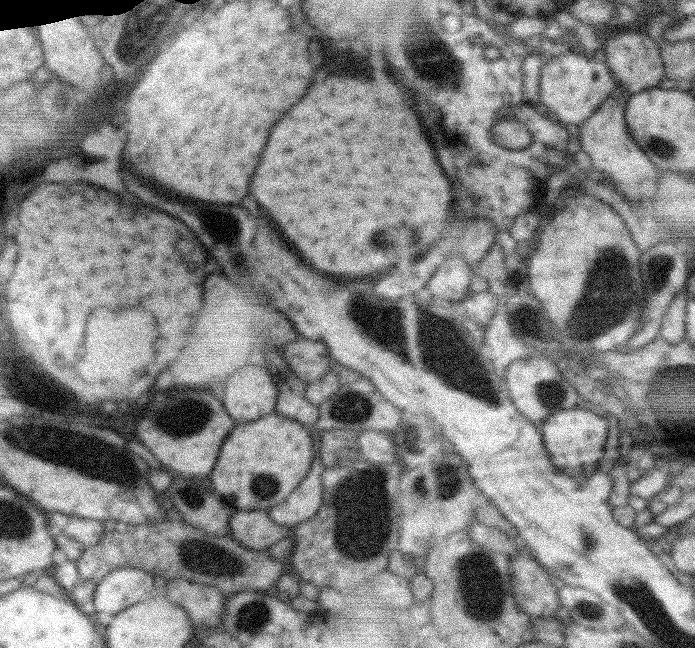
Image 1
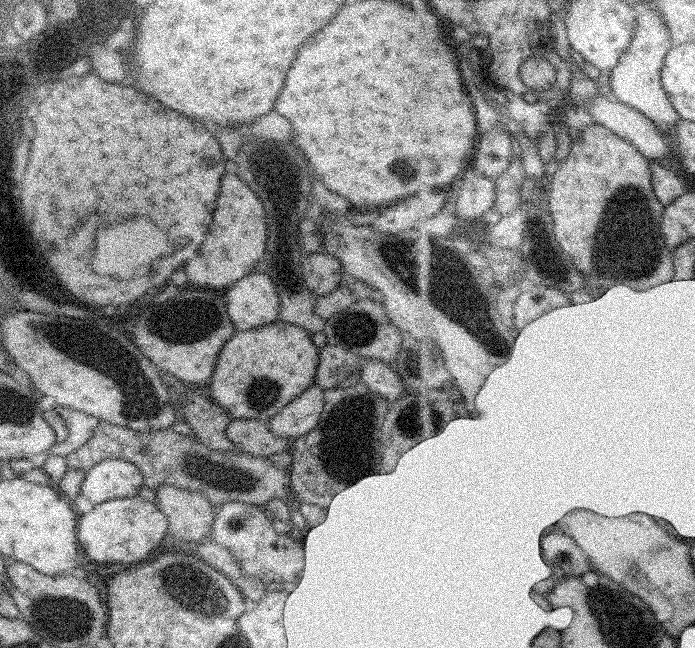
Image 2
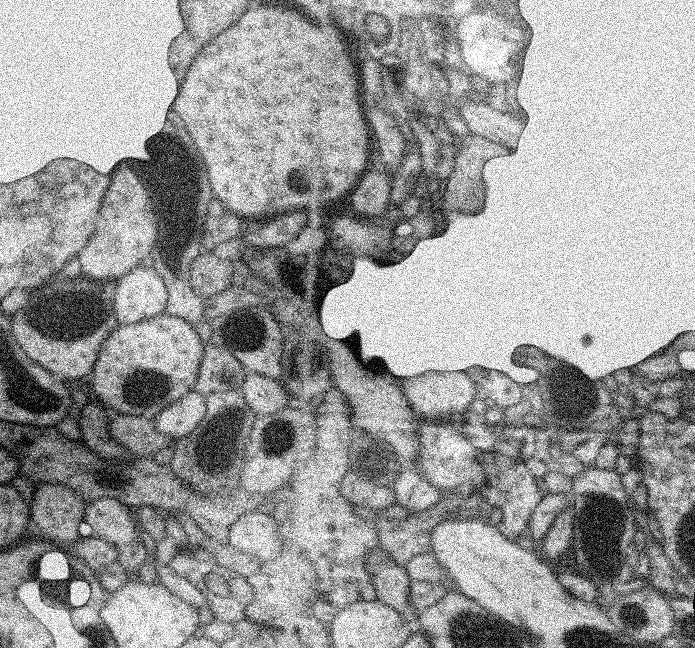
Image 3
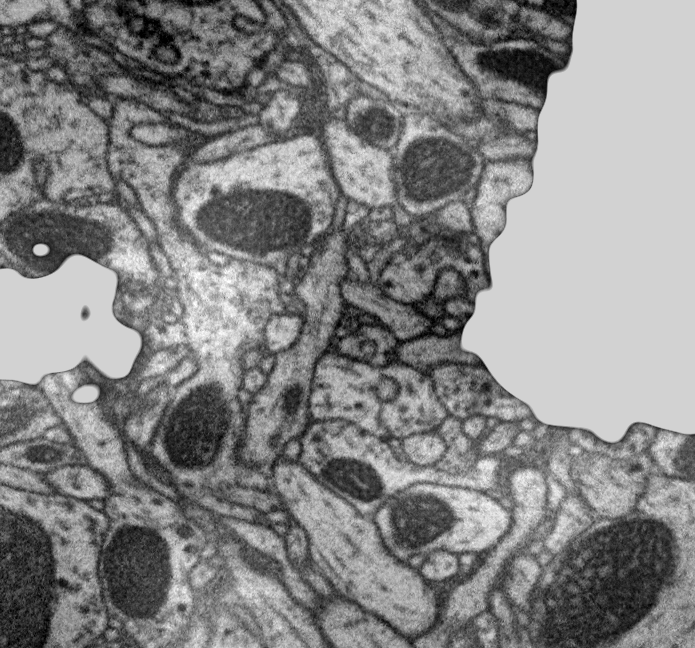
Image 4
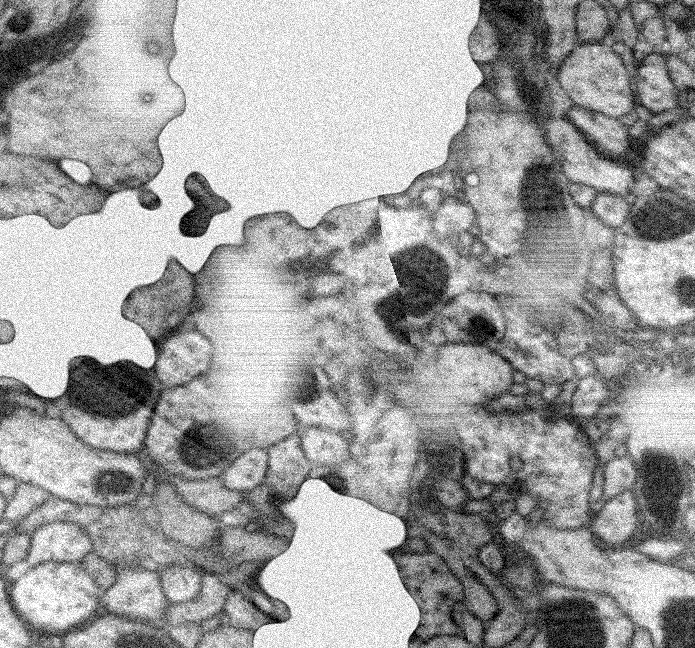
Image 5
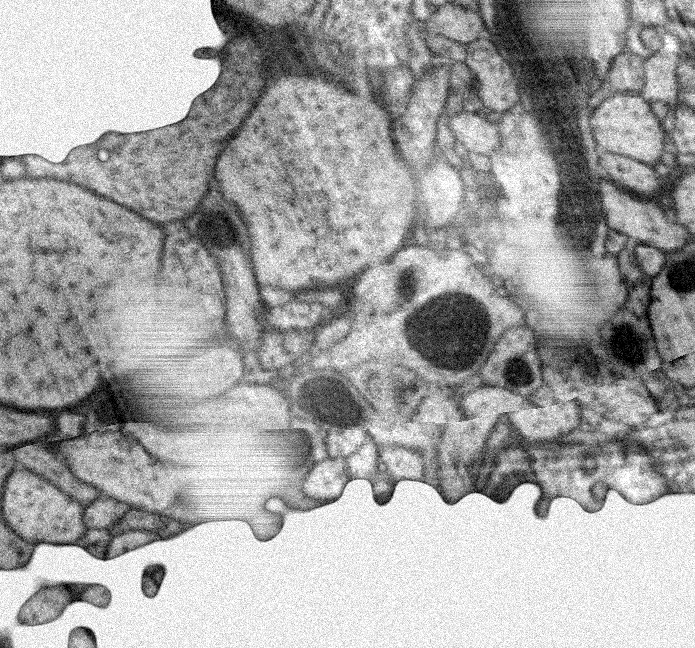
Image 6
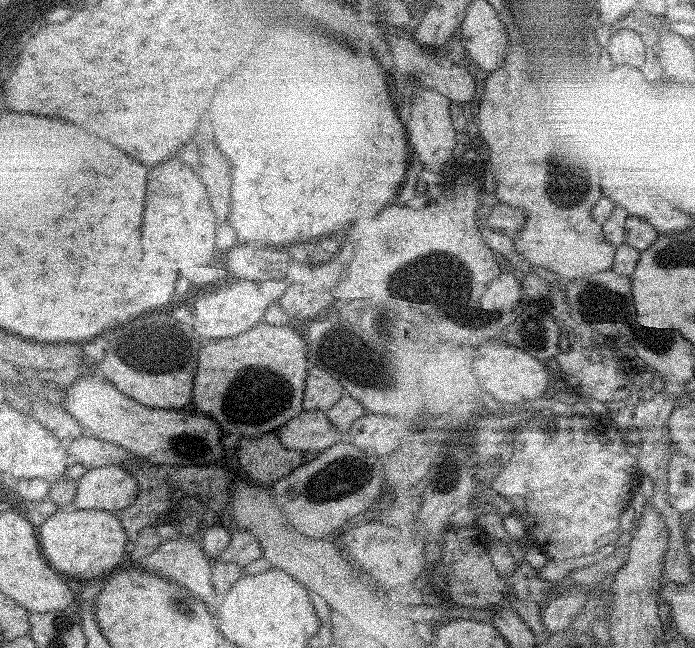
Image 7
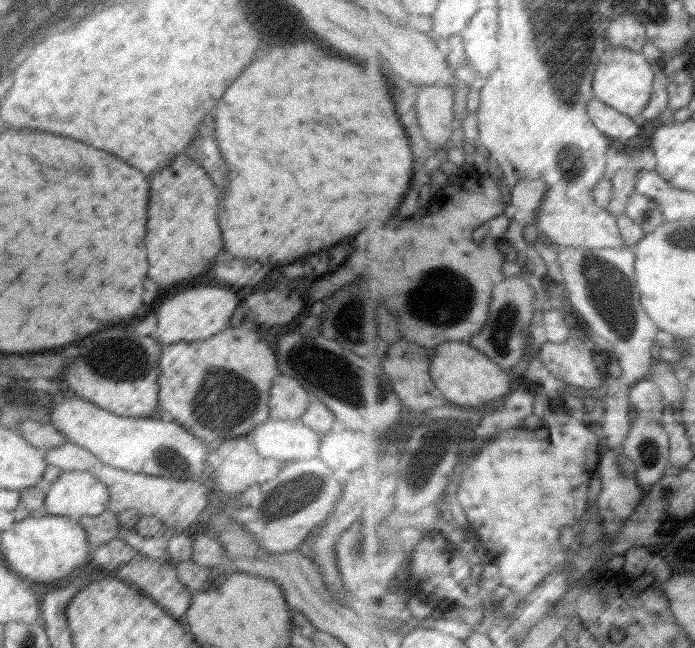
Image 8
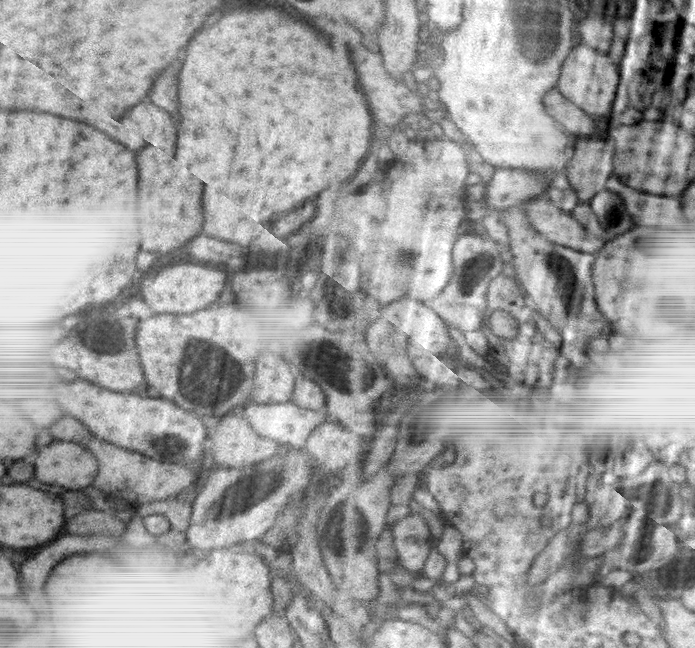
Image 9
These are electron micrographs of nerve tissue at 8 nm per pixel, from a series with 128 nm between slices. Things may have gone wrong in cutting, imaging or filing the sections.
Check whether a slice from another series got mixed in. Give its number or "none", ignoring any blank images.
4

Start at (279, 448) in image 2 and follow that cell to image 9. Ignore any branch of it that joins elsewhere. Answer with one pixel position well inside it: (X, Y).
(236, 445)

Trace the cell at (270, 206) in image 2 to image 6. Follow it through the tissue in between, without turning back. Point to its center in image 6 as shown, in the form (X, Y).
(220, 229)

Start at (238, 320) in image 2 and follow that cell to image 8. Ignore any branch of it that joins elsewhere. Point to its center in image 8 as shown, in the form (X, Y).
(197, 314)

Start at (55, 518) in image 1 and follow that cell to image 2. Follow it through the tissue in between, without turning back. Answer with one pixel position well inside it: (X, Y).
(82, 426)

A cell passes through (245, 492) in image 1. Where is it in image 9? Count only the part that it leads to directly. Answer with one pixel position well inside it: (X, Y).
(206, 362)

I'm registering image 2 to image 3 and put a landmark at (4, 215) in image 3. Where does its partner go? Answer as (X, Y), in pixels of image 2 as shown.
(114, 227)

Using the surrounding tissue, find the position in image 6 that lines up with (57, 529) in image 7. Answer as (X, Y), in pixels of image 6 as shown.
(92, 593)

